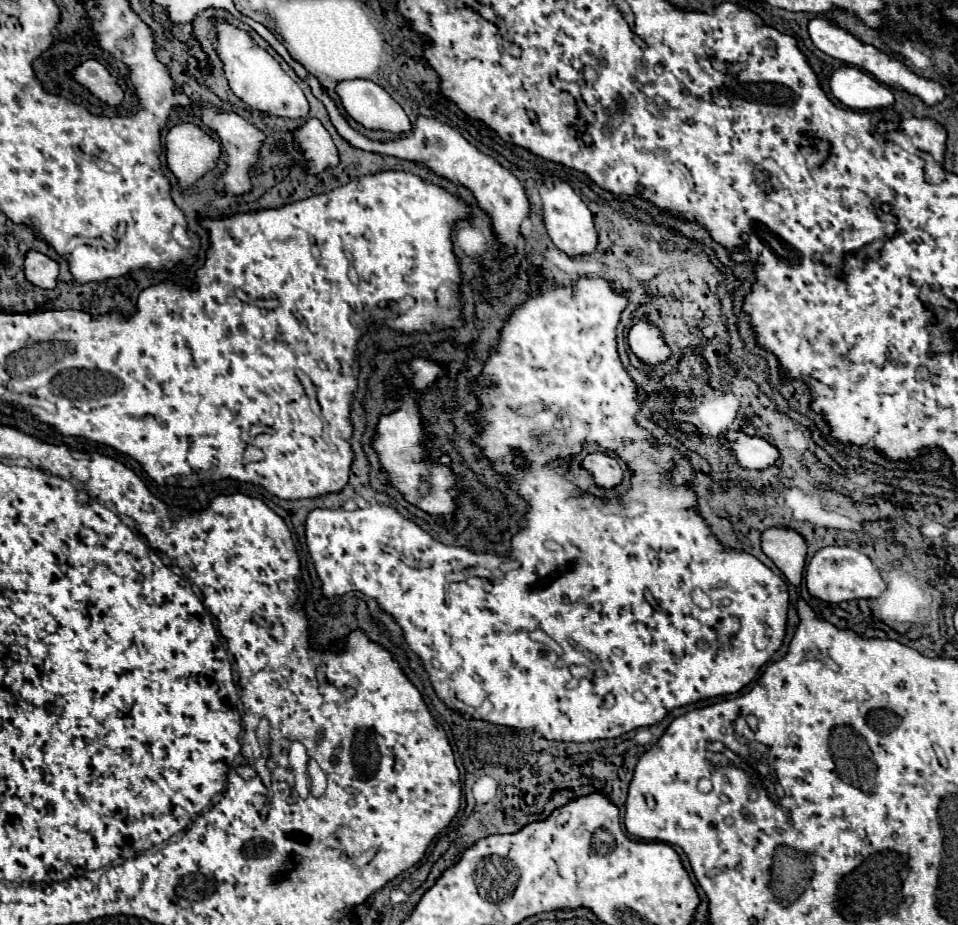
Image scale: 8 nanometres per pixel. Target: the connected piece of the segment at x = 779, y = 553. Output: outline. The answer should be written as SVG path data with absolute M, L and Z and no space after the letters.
M766 529L762 535L764 553L784 571L790 583L800 585L806 565L807 546L792 529Z

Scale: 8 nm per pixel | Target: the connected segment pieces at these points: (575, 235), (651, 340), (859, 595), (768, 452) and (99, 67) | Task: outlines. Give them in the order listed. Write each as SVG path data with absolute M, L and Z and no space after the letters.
M560 183L556 187L538 185L542 199L544 199L544 223L550 233L552 243L564 251L568 257L580 257L590 255L596 251L598 245L598 233L594 227L594 219L590 209L582 203L582 199L574 193L574 189L568 183Z
M650 317L638 319L628 331L630 351L648 367L666 363L672 357L672 349L666 343L660 327Z
M824 547L816 551L807 565L806 586L811 595L826 603L842 603L850 599L870 599L880 597L886 589L874 563L852 547Z
M728 429L724 433L726 449L734 455L740 469L768 469L780 459L780 451L768 439Z
M96 57L82 61L74 69L70 69L68 75L78 85L88 89L96 99L104 101L106 105L112 105L112 107L122 105L124 89L118 85L116 77L108 71L108 67L102 61L98 61Z

